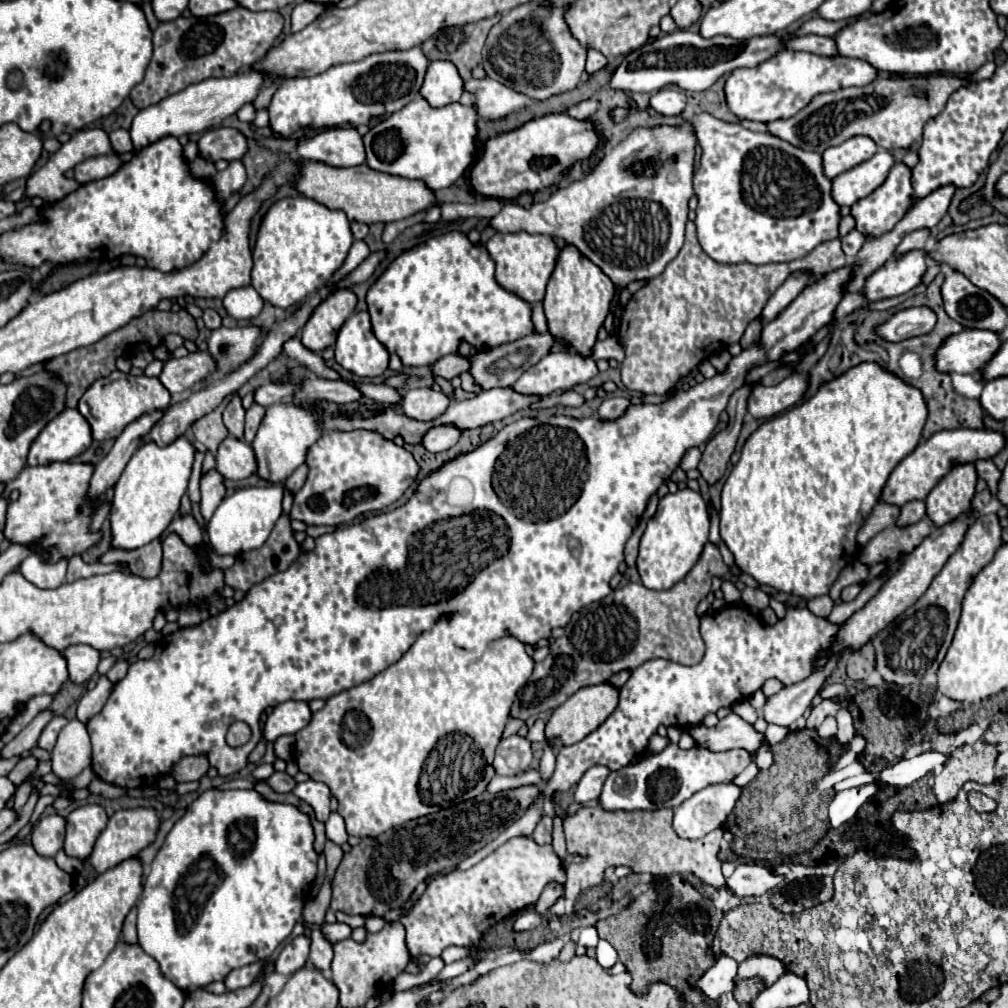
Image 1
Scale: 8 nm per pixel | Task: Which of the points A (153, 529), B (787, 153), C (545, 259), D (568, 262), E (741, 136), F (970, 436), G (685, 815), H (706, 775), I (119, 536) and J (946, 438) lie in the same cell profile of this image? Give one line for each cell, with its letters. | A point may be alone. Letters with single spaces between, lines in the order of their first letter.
A I
B E
C
D
F J
G
H

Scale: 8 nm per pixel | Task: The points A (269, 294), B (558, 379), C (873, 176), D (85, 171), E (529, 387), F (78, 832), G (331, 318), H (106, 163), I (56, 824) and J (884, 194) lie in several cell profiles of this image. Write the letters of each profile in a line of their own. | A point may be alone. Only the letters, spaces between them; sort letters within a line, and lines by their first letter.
A
B E
C
D H
F
G
I
J

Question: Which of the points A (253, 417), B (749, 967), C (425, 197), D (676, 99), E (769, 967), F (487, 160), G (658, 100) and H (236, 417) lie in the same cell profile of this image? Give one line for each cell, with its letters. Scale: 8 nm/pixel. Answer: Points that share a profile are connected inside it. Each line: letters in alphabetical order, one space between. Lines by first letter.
A
B E
C
D G
F
H

